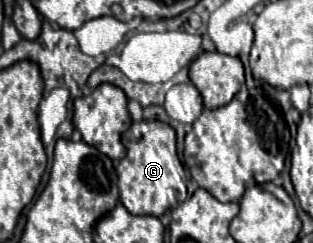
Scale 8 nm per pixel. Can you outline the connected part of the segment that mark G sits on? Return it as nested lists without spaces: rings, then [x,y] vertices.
[[[140,121],[122,135],[126,157],[118,163],[118,189],[120,201],[132,215],[160,217],[174,205],[188,199],[186,171],[178,159],[176,133],[172,127],[160,121]]]

